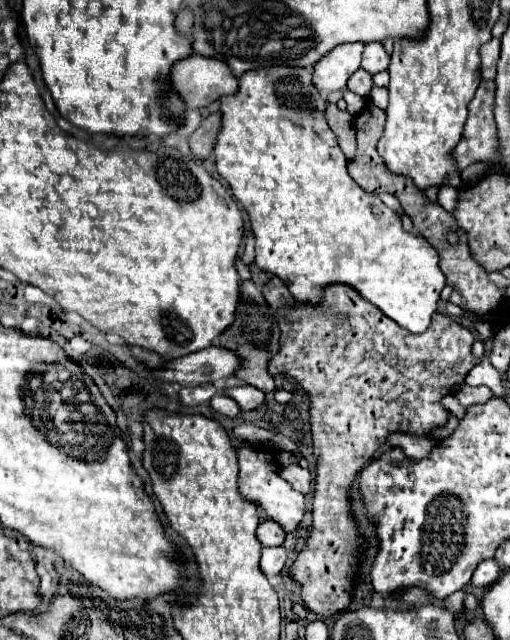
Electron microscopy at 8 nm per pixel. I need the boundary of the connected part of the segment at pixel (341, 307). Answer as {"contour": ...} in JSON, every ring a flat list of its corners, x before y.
{"contour":[[272,277,262,289,268,305,274,311,274,317,280,325,280,351,268,361,268,373,278,375,286,373,294,377,302,389,310,395,310,427,312,427,312,443,314,455,318,459,318,477,314,489,314,519,312,531,306,547,290,567,290,575,302,585,302,599,306,607,322,617,332,617,338,611,344,611,350,605,352,585,356,581,358,557,364,551,362,539,358,539,358,531,352,523,348,509,348,487,354,481,356,473,364,469,378,447,386,441,392,431,404,433,428,433,432,427,444,425,448,419,448,411,442,407,440,399,446,393,456,393,464,383,466,373,480,363,470,351,474,333,456,323,452,317,434,313,430,327,416,335,408,329,402,329,390,317,378,311,372,303,368,303,354,287,332,283,324,287,322,303,298,303,288,293,288,287]]}

